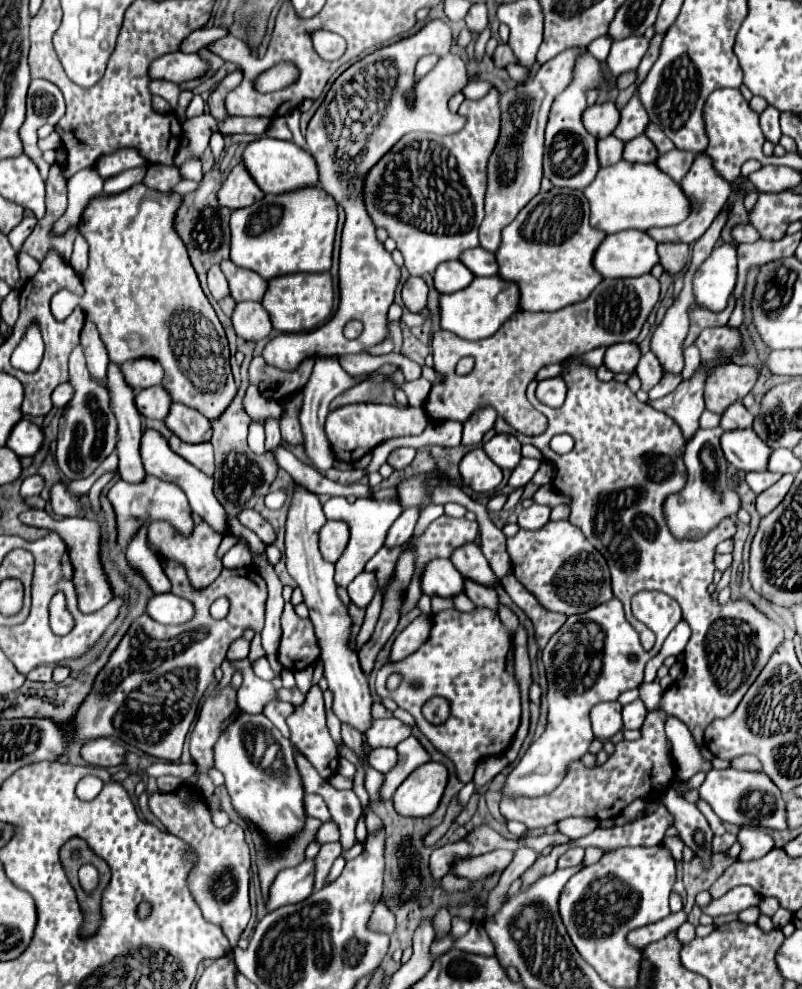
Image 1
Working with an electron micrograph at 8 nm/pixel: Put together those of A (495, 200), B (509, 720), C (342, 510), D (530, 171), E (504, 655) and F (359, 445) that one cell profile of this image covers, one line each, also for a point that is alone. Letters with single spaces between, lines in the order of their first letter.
A D
B E
C
F

